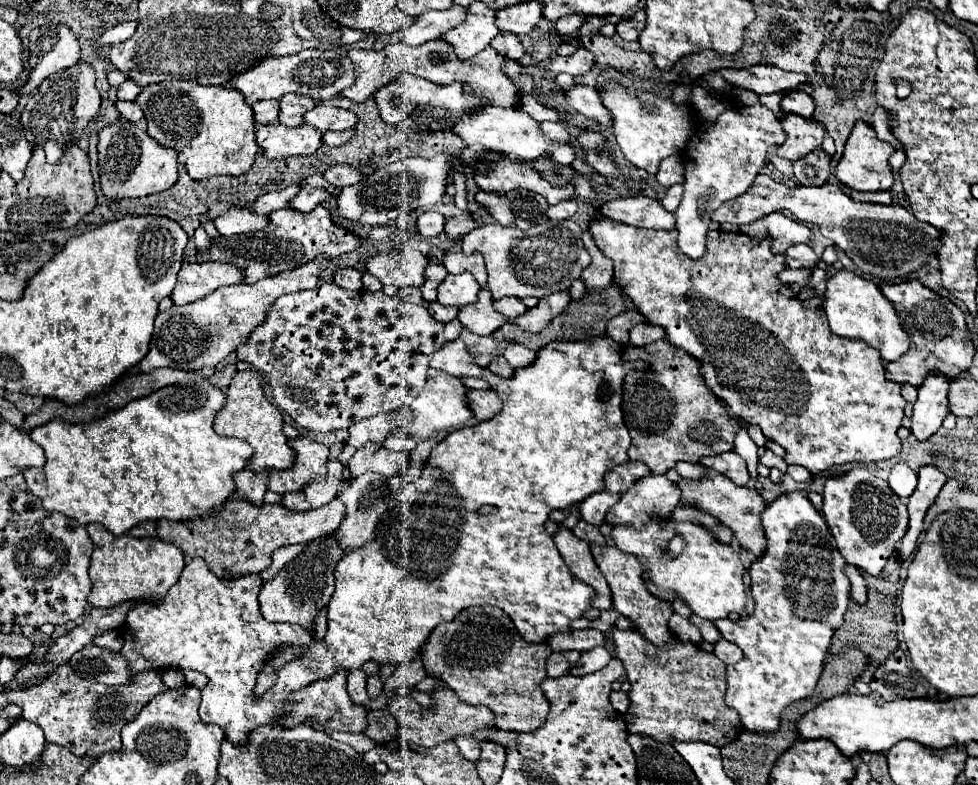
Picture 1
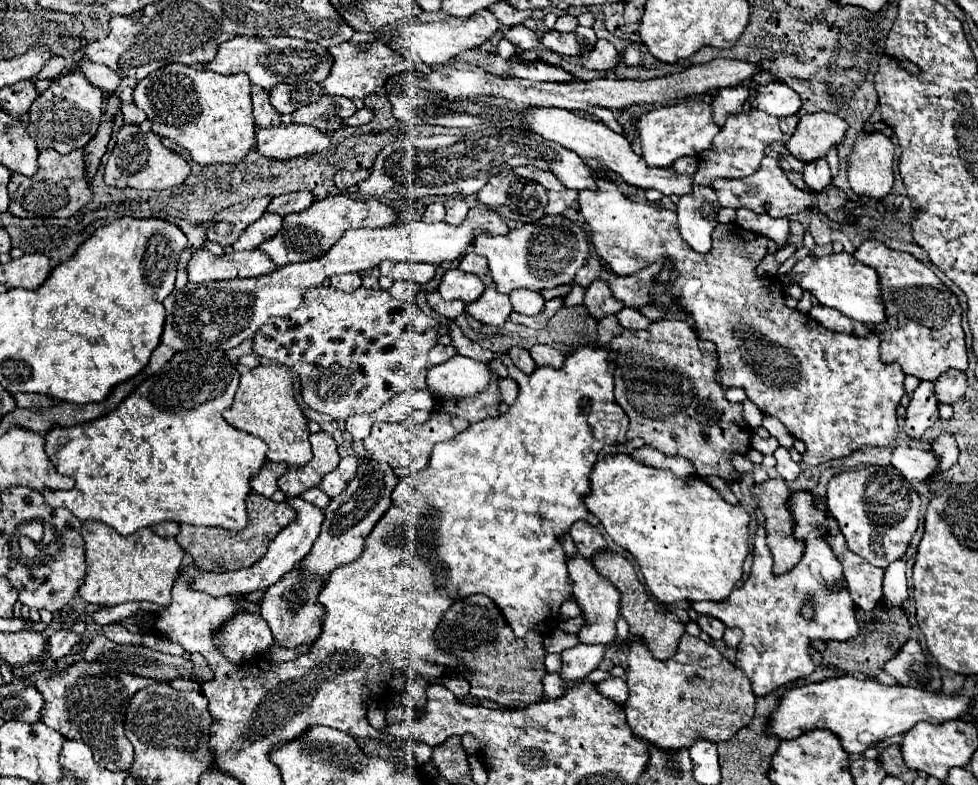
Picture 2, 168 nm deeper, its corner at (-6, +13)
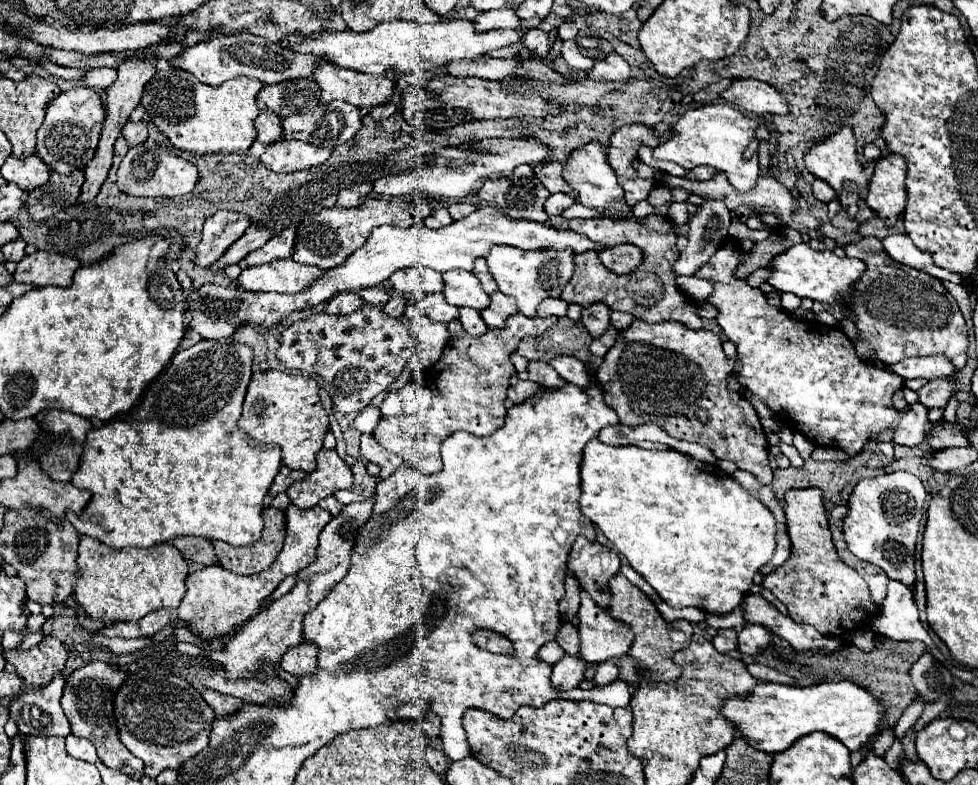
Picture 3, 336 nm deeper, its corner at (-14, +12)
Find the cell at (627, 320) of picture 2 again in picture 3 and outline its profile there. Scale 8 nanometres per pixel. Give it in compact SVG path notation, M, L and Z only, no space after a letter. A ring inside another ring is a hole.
M612 311L612 313L610 313L610 323L612 323L612 327L616 327L618 331L626 329L632 321L634 321L634 317L632 317L630 313L622 313L622 311Z

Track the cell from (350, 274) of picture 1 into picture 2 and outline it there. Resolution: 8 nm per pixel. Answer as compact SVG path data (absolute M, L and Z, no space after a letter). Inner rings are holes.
M346 274L346 276L332 276L330 278L330 286L332 288L338 288L342 292L354 292L356 288L360 288L360 276L354 276L354 274Z

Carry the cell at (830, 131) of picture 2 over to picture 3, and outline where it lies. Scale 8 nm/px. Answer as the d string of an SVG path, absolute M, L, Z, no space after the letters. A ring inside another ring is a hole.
M842 127L838 133L828 135L826 139L814 143L814 145L804 153L804 161L806 161L806 169L808 169L814 177L830 183L830 185L836 189L836 195L840 197L840 203L848 209L848 215L854 217L854 215L856 215L856 201L858 201L858 197L866 191L868 177L866 177L866 173L864 173L862 163L858 161L856 137L854 137L852 127Z

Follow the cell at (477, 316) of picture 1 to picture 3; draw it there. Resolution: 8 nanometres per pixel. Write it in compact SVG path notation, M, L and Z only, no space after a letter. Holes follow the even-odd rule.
M496 291L490 295L492 303L490 307L486 307L480 315L484 319L484 323L490 327L490 329L498 329L498 327L504 327L506 319L514 313L518 313L518 307L516 307L516 301L514 297L506 297L502 291Z

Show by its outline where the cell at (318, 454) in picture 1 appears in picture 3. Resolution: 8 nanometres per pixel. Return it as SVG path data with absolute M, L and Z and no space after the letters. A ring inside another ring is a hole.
M322 449L314 473L308 473L308 477L290 485L286 495L296 507L310 509L320 499L334 495L340 489L352 489L350 467L338 457L336 449Z

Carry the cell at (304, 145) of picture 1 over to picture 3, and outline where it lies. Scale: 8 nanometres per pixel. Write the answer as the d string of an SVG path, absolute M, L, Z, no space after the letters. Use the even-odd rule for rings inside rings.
M280 139L268 145L260 161L276 173L292 173L308 167L322 165L330 157L332 149L310 145L308 141L286 141Z

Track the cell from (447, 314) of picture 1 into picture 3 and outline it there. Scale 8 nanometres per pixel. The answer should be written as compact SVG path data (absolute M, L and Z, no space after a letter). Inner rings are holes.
M434 293L434 295L428 295L420 301L420 307L426 311L426 315L434 321L452 321L452 319L458 319L458 307L456 305L450 305L446 303L444 295L442 293Z

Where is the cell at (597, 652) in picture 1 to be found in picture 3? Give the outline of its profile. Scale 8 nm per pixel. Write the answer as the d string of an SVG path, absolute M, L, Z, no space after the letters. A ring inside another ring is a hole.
M566 653L566 655L554 665L552 685L554 685L558 691L568 691L568 689L578 687L580 681L584 679L586 667L588 667L588 663L582 661L582 655L580 655L580 653L578 653L578 655Z

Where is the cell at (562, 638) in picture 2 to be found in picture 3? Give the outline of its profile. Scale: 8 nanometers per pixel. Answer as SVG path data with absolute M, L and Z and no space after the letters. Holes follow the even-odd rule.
M550 641L550 643L546 643L546 645L542 645L542 649L540 649L540 657L546 661L546 663L550 663L550 665L554 665L556 661L560 661L562 657L564 657L564 649L556 643L556 641Z

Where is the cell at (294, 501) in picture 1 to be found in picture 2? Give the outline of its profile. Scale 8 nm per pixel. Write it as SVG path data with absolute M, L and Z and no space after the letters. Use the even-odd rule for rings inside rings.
M318 488L304 492L300 498L306 500L306 502L310 502L310 504L314 504L314 506L318 506L318 508L326 508L328 502L330 502L330 498L322 490L318 490Z

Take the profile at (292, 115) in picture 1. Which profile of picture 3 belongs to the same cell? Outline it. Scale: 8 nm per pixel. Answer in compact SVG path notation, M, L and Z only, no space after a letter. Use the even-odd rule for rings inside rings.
M312 77L290 79L278 85L266 85L258 93L258 105L272 109L280 119L312 111L318 103L318 83Z

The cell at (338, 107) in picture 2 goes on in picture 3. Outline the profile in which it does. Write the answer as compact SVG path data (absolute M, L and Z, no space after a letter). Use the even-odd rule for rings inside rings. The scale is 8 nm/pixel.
M332 101L314 111L290 115L282 119L282 125L286 139L302 139L320 147L340 146L360 129L360 109L346 101ZM332 135L338 135L335 141Z

